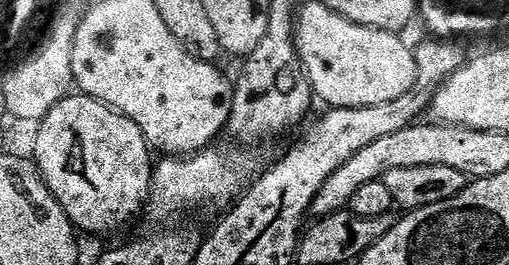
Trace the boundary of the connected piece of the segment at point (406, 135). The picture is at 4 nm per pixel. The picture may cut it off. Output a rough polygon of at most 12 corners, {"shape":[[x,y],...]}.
{"shape":[[415,123],[348,159],[320,187],[321,219],[400,168],[480,178],[482,133]]}

